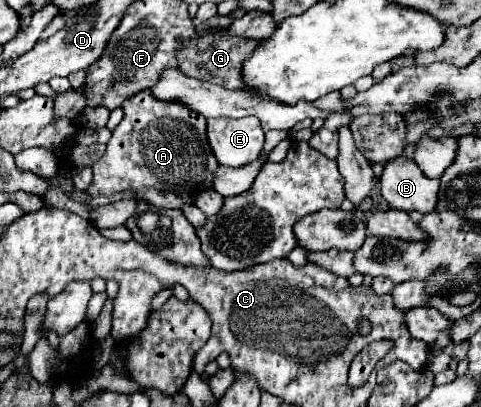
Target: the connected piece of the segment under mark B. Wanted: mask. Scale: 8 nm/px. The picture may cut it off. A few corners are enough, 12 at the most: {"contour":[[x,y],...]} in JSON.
{"contour":[[407,157],[385,163],[383,199],[401,211],[431,213],[437,179]]}

